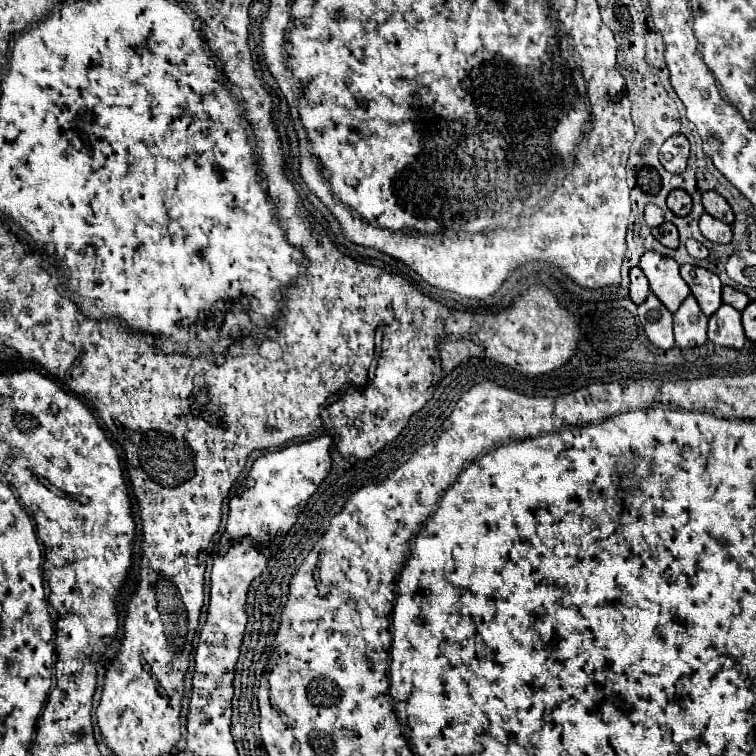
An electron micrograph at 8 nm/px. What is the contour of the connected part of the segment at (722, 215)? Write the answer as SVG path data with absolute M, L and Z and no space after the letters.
M705 192L703 194L703 206L705 206L705 212L711 214L713 218L723 220L727 224L733 224L733 210L731 210L731 206L727 204L727 200L721 194Z

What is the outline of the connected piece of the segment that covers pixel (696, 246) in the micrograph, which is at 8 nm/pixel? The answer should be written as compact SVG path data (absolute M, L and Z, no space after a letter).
M687 240L687 252L689 252L689 256L693 256L693 258L697 258L697 260L701 260L701 258L707 258L707 248L701 244L701 242L697 242L697 240Z

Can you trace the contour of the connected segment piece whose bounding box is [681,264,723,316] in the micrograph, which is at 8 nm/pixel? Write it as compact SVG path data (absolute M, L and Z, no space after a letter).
M691 264L681 266L681 276L689 284L691 294L695 296L703 314L711 316L713 312L717 312L717 308L723 304L721 280L715 274L711 274L709 270L699 268L699 266L691 266Z

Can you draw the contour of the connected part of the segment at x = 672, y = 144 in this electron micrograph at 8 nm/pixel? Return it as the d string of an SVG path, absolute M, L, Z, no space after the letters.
M683 134L667 138L665 144L661 146L659 160L671 174L683 174L687 168L687 158L689 158L689 140Z

